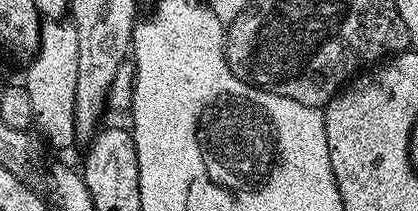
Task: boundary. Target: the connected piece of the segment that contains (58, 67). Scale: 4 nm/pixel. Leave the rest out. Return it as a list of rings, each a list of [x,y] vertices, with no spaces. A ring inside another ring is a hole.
[[[65,19],[46,20],[41,25],[38,49],[33,53],[32,59],[34,61],[26,68],[26,92],[30,95],[30,112],[54,147],[70,148],[76,144],[74,115],[76,114],[76,82],[78,81],[78,63],[80,62],[80,46],[73,23],[67,22]]]

